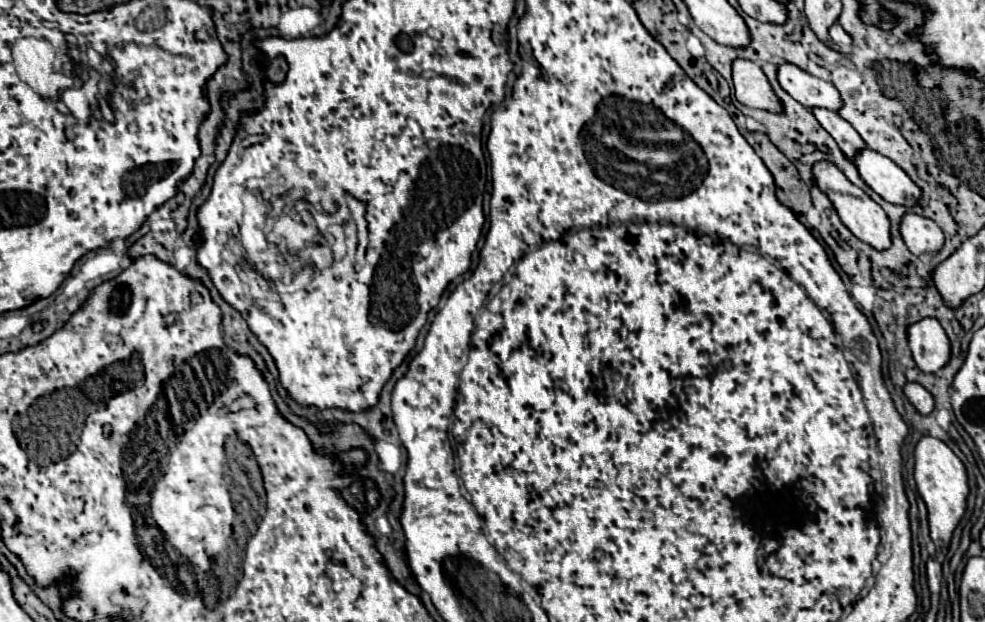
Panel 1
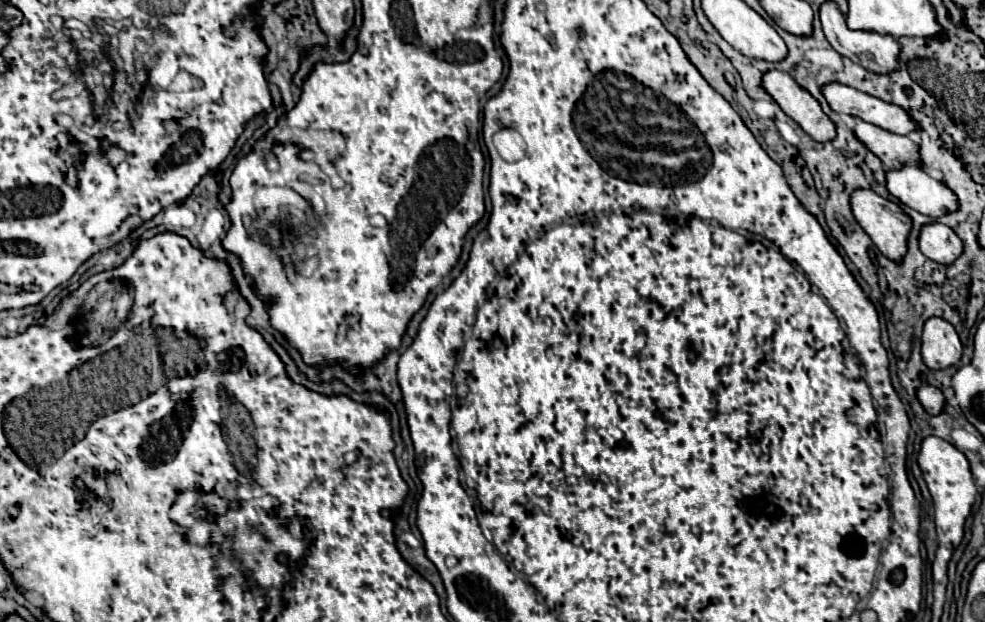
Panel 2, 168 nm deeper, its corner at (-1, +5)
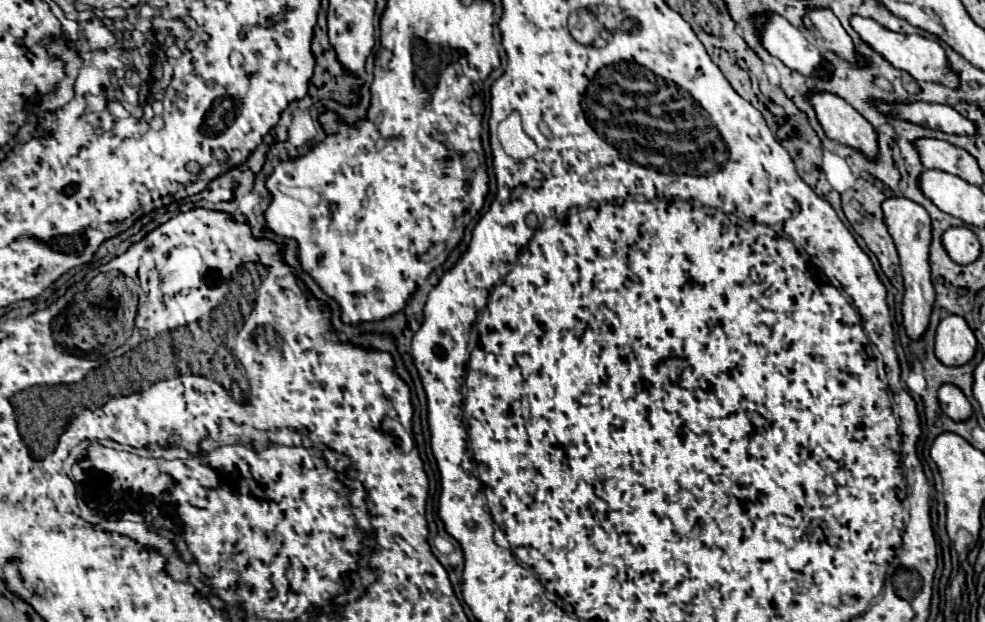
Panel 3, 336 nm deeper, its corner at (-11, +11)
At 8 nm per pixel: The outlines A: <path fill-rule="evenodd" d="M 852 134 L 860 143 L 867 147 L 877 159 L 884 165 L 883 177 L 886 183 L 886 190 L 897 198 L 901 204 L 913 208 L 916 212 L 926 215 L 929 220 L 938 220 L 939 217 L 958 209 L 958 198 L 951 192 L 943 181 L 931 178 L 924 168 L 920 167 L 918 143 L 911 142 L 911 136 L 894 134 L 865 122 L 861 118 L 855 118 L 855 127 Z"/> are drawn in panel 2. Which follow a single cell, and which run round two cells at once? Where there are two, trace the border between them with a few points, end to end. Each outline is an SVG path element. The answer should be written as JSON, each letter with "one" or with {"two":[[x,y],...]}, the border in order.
{"A":{"two":[[919,166],[906,163],[900,168],[886,168],[884,170]]}}

